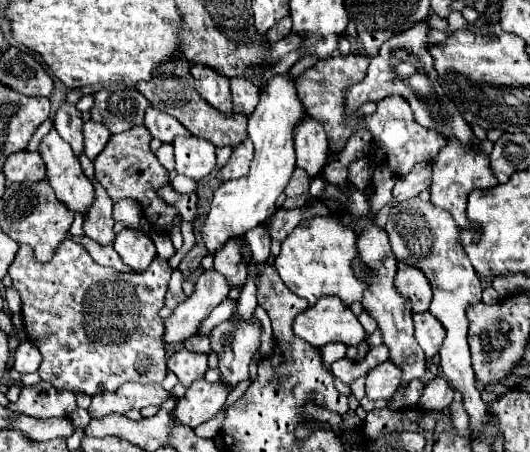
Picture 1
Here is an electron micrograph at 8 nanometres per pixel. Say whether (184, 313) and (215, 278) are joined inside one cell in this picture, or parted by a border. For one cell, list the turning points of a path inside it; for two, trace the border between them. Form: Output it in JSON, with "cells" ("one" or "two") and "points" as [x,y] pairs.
{"cells":"one","points":[[211,299]]}

